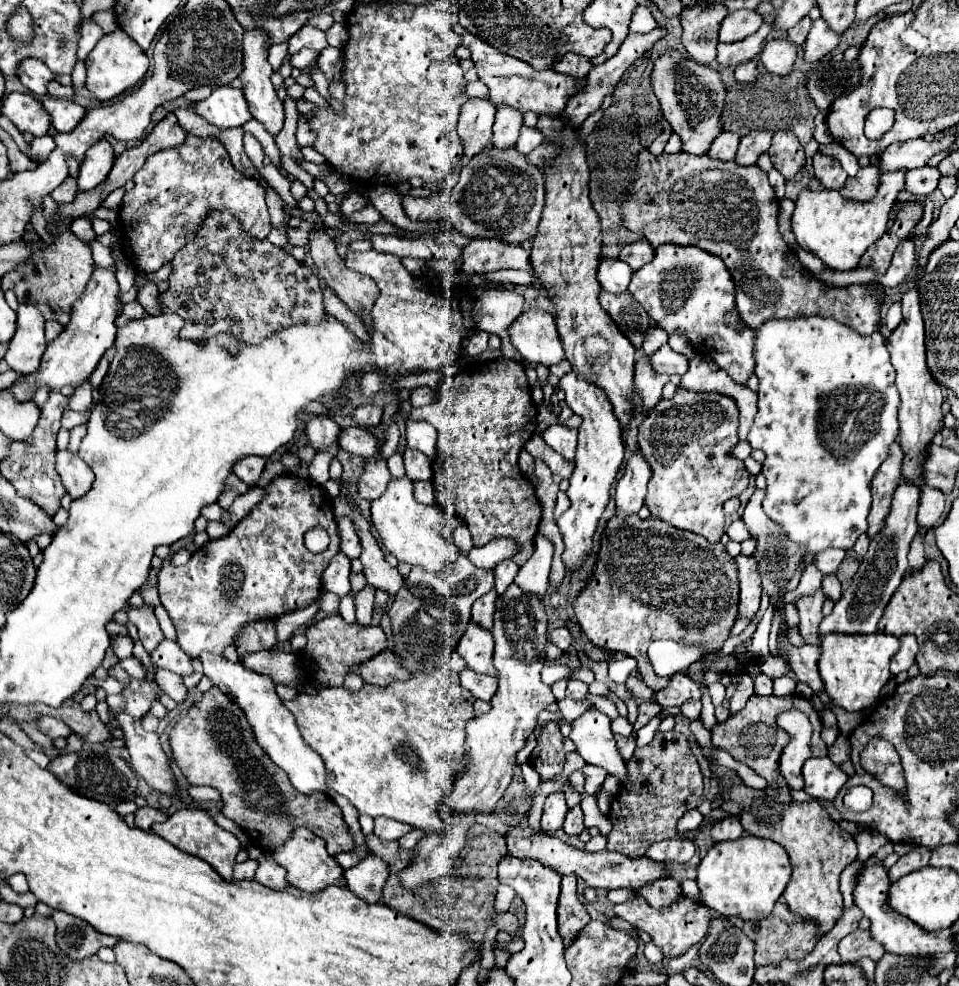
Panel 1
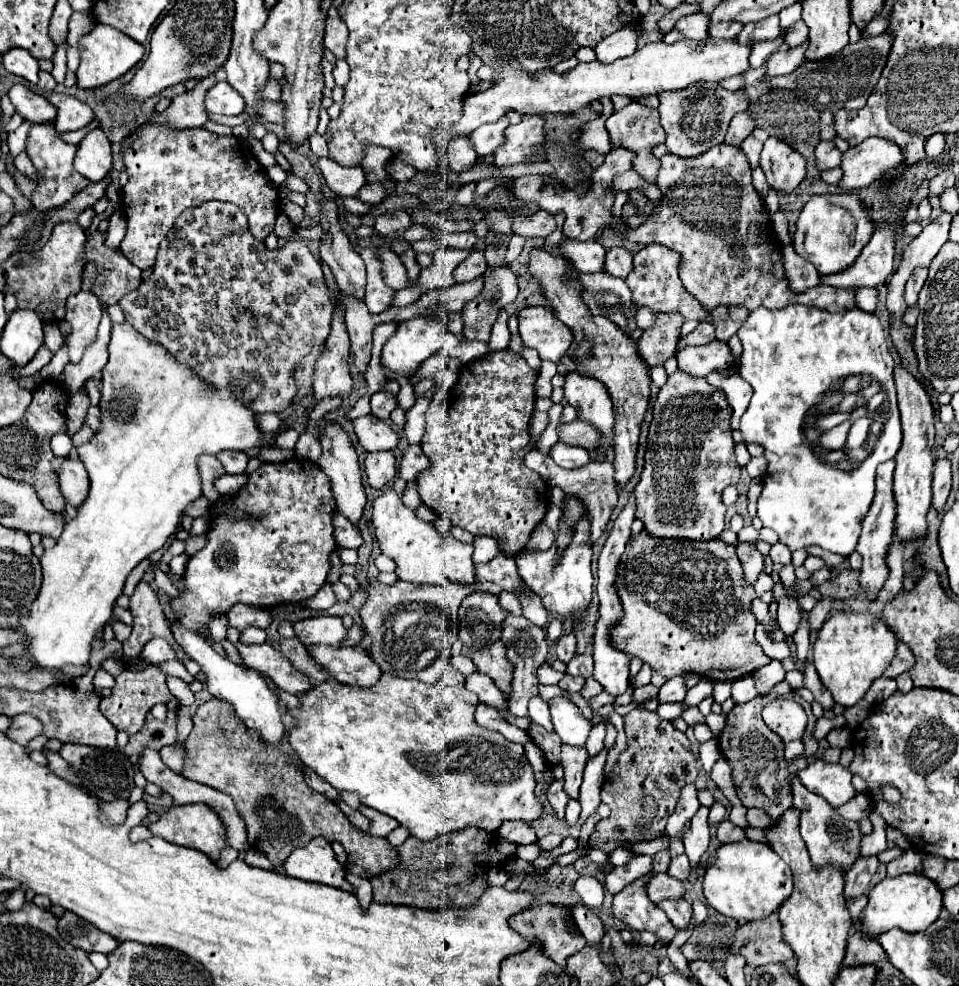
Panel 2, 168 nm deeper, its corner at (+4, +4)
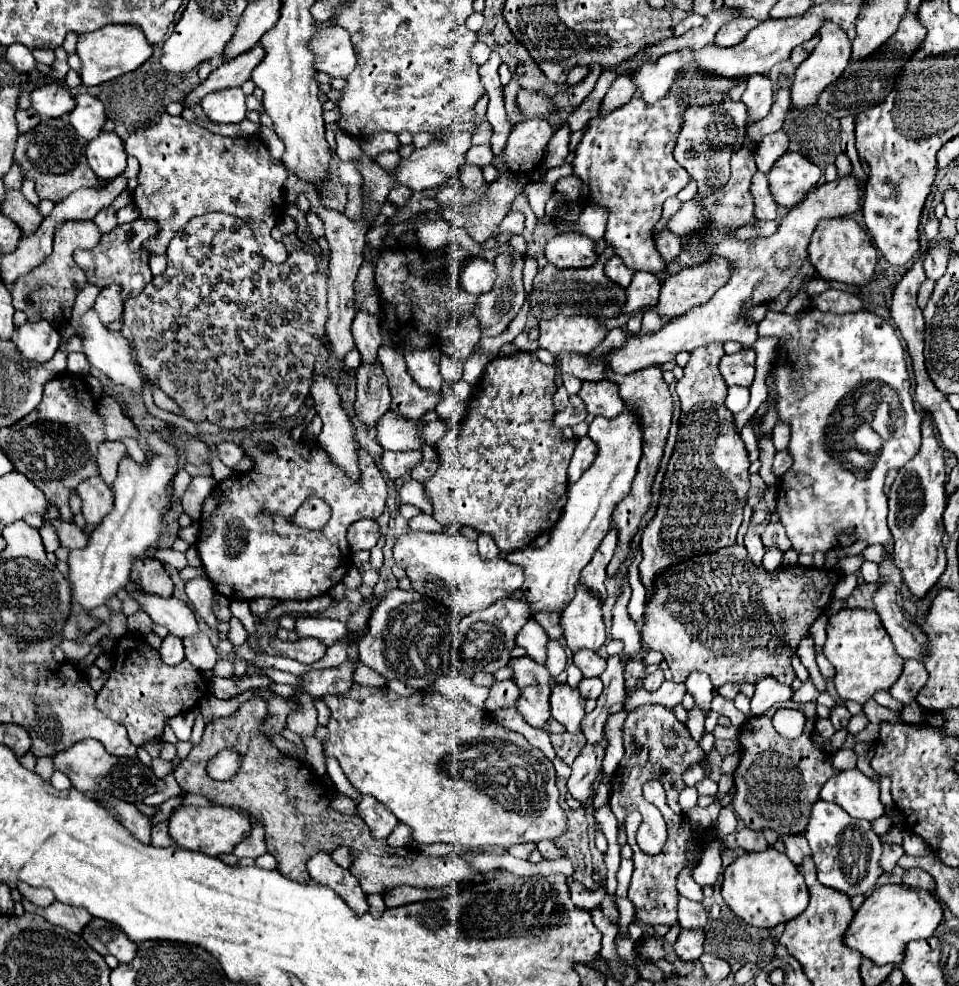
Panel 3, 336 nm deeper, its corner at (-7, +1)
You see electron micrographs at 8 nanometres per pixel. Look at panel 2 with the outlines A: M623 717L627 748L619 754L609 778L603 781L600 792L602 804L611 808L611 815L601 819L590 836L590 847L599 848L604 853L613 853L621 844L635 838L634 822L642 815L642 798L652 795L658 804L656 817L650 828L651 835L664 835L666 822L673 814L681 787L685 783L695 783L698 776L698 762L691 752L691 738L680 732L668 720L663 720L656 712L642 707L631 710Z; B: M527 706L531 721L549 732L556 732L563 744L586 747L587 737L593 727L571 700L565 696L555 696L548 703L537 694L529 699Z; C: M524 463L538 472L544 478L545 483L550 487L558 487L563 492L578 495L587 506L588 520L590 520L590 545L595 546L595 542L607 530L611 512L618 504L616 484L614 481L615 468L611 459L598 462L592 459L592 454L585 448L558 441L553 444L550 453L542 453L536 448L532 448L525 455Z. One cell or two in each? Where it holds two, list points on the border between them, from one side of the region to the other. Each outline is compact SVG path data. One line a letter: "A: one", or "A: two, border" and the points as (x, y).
A: one
B: two, border (549, 703), (548, 711), (554, 731)
C: two, border (550, 453), (554, 461), (563, 468), (568, 469), (578, 468), (592, 459)

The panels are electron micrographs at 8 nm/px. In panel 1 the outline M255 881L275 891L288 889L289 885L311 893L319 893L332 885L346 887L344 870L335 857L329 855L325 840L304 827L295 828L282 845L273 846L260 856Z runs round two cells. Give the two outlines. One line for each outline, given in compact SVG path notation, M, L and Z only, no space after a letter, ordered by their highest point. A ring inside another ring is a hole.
M295 828L291 831L289 839L286 839L279 847L273 846L269 853L277 864L285 868L287 881L294 888L319 893L320 890L332 885L346 887L344 870L337 864L335 857L329 855L325 840L307 828Z
M265 852L258 860L255 881L271 890L280 891L288 889L289 882L286 878L286 870L275 862L269 852Z

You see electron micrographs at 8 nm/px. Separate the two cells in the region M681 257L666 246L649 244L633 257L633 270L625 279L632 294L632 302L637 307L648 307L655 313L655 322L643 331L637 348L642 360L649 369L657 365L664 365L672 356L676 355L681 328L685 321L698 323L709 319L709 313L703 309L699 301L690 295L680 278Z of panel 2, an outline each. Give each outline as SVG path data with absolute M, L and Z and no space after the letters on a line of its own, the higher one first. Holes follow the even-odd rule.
M649 244L633 257L633 270L625 279L632 294L632 302L637 307L648 307L653 313L658 311L677 311L686 321L698 323L709 319L709 313L703 309L699 301L690 295L680 278L681 257L666 246Z
M658 311L655 322L643 331L637 348L642 360L649 369L664 365L676 355L678 340L685 318L677 311Z

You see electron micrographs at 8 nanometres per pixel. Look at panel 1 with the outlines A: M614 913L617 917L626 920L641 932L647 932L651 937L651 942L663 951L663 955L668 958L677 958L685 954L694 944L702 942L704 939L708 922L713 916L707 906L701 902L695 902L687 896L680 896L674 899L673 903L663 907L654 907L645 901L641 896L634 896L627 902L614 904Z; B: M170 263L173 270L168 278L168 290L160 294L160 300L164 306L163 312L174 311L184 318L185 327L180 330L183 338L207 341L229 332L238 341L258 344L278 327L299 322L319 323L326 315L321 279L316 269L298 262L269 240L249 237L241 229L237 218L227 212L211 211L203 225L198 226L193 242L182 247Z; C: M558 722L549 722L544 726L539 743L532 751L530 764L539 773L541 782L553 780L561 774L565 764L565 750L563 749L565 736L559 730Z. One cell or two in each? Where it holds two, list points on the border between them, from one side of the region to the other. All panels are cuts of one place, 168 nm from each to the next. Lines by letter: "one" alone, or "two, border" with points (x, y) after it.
A: one
B: one
C: one

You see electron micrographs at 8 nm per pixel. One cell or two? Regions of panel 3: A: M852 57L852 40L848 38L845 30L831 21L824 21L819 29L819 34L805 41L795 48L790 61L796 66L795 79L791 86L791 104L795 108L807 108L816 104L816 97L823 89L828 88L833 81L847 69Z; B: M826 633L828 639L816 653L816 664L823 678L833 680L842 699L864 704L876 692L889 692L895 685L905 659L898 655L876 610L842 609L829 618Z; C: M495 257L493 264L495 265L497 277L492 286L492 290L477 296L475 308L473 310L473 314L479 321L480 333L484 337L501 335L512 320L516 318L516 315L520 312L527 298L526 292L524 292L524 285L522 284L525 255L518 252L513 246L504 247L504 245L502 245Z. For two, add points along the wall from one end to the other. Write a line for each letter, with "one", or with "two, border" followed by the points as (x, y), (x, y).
A: two, border (818, 35), (818, 41), (808, 56), (796, 66)
B: two, border (822, 649), (822, 654), (834, 670), (833, 679)
C: one

